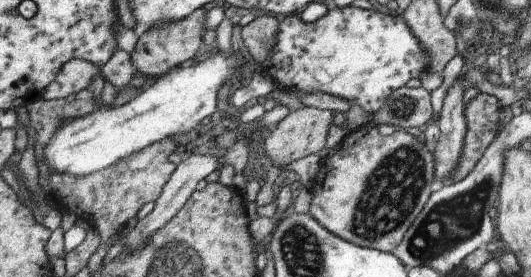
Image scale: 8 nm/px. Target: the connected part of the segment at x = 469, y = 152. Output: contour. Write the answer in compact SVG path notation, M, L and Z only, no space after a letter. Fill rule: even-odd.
M480 92L464 105L466 130L463 138L463 145L448 183L453 183L463 179L463 176L467 175L471 169L473 169L475 163L479 161L479 158L485 151L487 144L491 143L491 140L496 136L496 133L499 129L499 114L501 108L502 106L499 104L499 101L497 98L495 98L495 96Z

